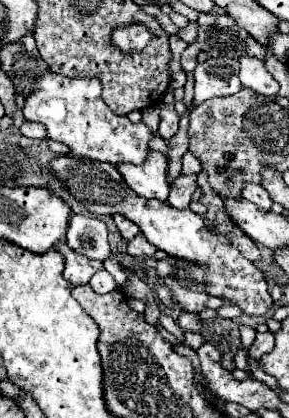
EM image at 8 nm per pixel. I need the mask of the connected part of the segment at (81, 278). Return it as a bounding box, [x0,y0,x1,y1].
[55,243,103,285]

